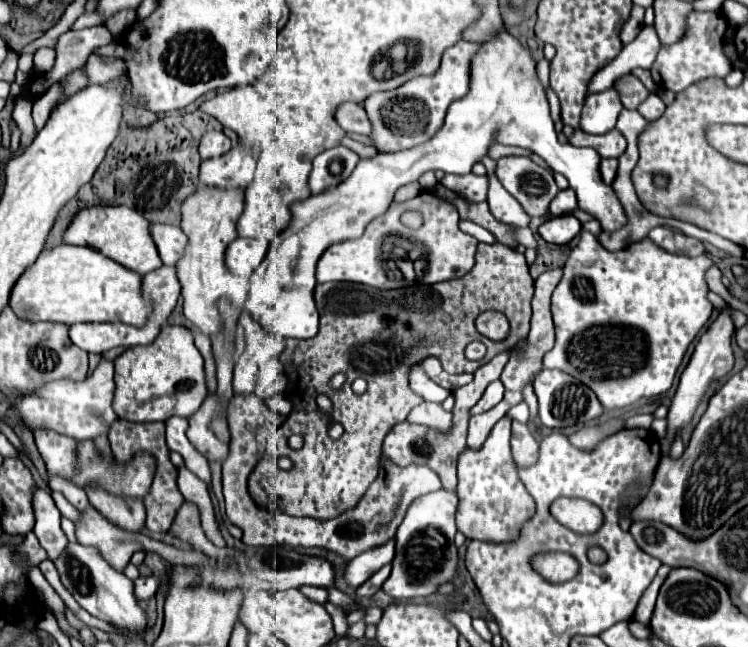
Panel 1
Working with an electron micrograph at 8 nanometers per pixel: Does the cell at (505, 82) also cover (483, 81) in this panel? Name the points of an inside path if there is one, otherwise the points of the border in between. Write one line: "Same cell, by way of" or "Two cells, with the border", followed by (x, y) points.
Same cell, by way of (485, 90)

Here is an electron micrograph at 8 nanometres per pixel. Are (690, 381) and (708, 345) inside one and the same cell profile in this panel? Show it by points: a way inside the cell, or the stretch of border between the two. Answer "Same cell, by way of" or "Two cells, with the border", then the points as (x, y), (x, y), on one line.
Same cell, by way of (697, 363)

